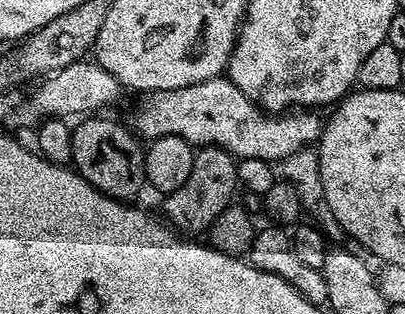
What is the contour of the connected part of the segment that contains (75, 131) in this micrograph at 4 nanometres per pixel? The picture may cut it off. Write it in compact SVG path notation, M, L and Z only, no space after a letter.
M87 115L79 123L80 125L76 124L71 131L71 165L75 172L83 176L97 191L118 201L134 202L135 196L147 185L147 172L143 162L145 149L140 138L128 126L127 130L121 122L110 121L107 115Z

